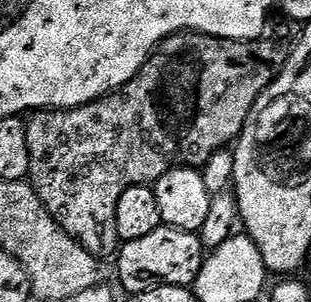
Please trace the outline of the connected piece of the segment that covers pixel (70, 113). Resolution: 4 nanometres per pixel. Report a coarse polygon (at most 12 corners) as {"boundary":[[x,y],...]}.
{"boundary":[[178,32],[27,117],[30,183],[90,254],[118,198],[240,139],[276,40]]}

